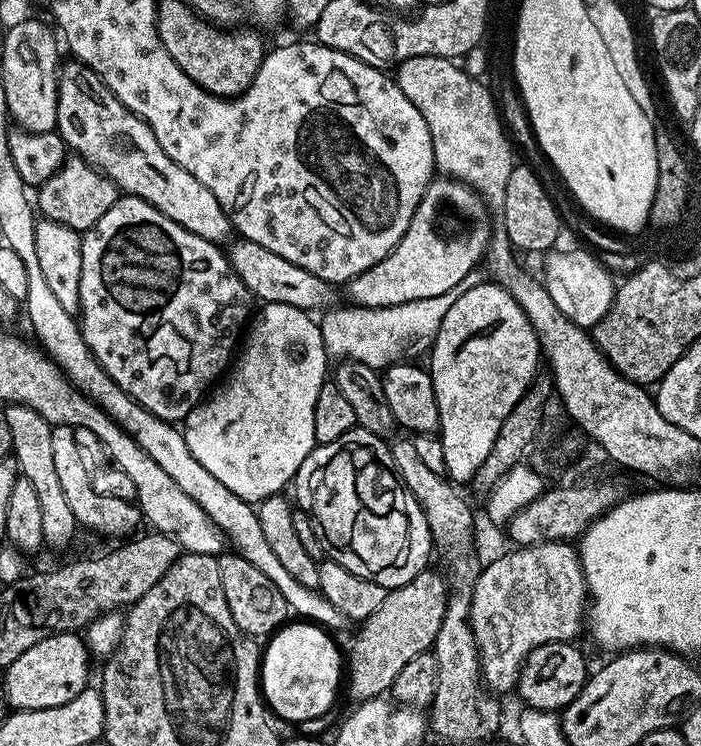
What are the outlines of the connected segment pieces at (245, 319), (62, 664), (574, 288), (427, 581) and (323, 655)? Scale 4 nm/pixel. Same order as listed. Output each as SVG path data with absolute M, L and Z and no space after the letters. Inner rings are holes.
M127 194L116 199L114 206L110 206L110 210L106 210L106 214L102 214L102 218L98 218L98 222L94 222L94 226L90 226L82 233L80 249L82 250L82 270L80 271L78 321L86 346L93 352L93 356L102 370L130 398L139 402L146 411L163 420L183 422L190 414L190 410L205 399L206 393L221 379L222 373L229 367L230 361L237 351L238 341L241 339L242 333L249 323L250 313L253 311L254 298L248 293L248 288L242 282L242 278L238 278L238 274L232 269L232 263L229 262L225 249L219 243L206 238L198 238L198 234L190 234L190 230L186 230L182 226L178 226L178 222L166 218L166 214L159 212L150 202Z
M55 632L52 636L34 642L26 654L18 654L14 662L3 669L4 695L7 707L12 710L50 710L78 698L89 687L88 660L90 653L83 635L76 632Z
M581 247L572 248L569 252L549 251L543 257L542 283L550 298L554 298L554 306L558 306L558 310L562 310L562 314L566 314L570 322L574 322L579 328L591 330L606 314L606 310L610 310L618 284L601 257L595 251Z
M434 568L419 572L405 586L389 589L377 610L361 621L360 630L350 648L350 658L346 660L344 688L353 703L383 697L391 691L394 679L411 658L435 645L447 601L447 581Z
M296 623L300 624L281 627L262 652L263 699L273 713L292 722L318 718L332 710L336 691L342 688L342 656L340 660L335 642L328 637L331 635L319 624Z

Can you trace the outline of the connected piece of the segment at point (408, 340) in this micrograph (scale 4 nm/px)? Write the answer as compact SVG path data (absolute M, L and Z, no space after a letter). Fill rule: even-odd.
M477 268L466 274L453 289L446 290L445 294L438 294L435 298L422 298L390 307L334 306L327 309L319 321L324 350L331 359L358 360L377 370L403 361L407 351L416 354L422 351L425 353L436 339L447 311L462 298L462 295L475 286L485 283L485 280L485 271Z

